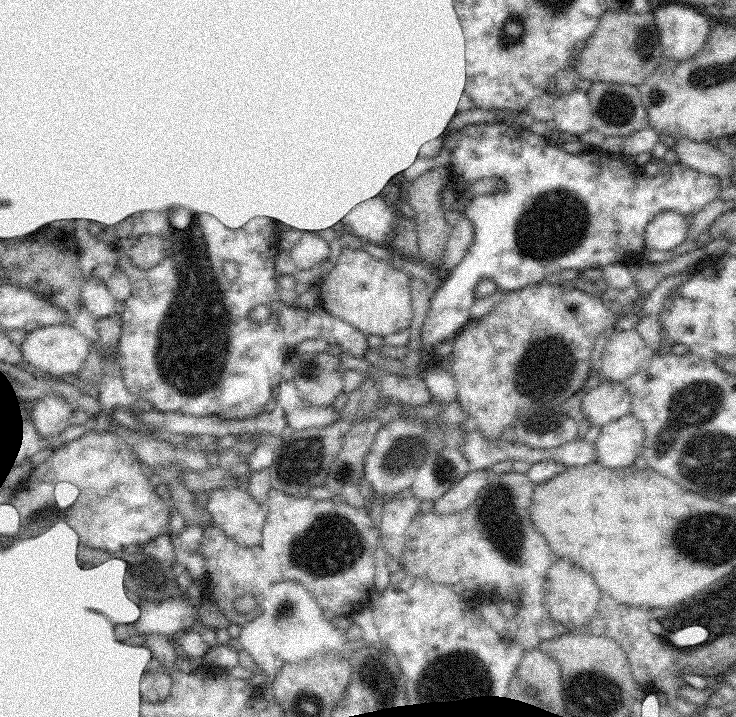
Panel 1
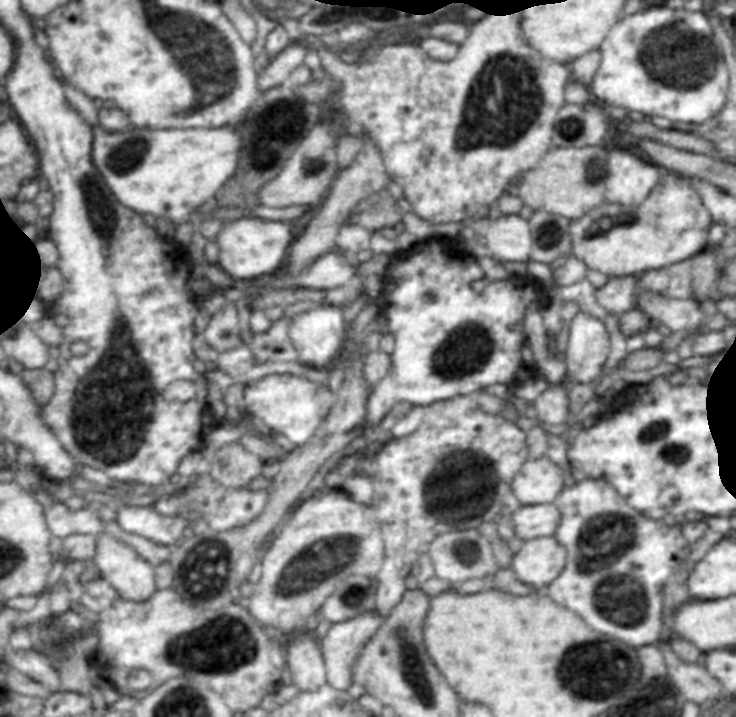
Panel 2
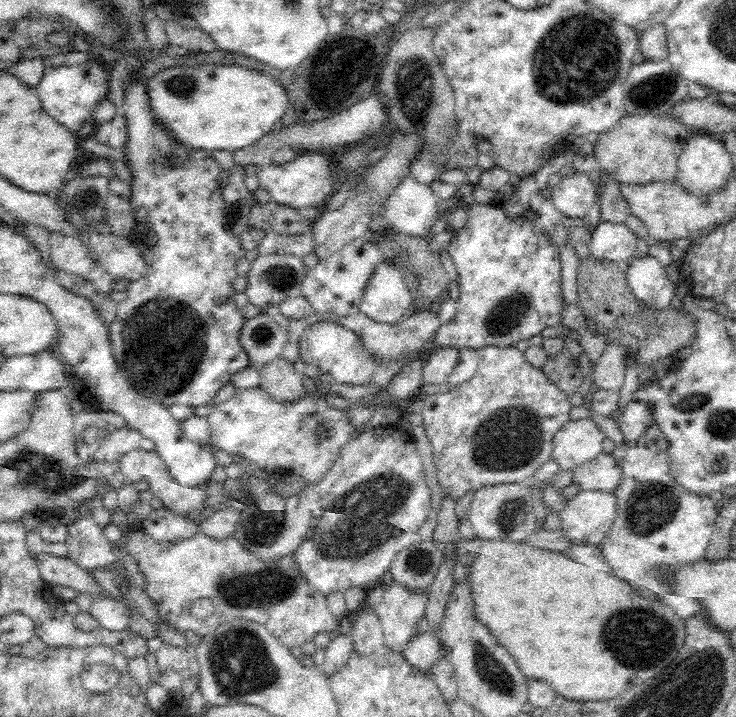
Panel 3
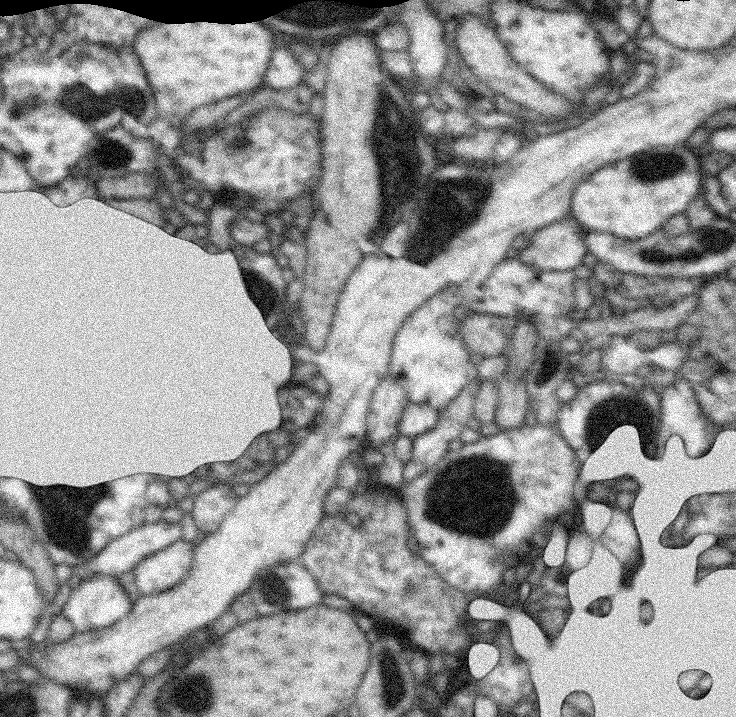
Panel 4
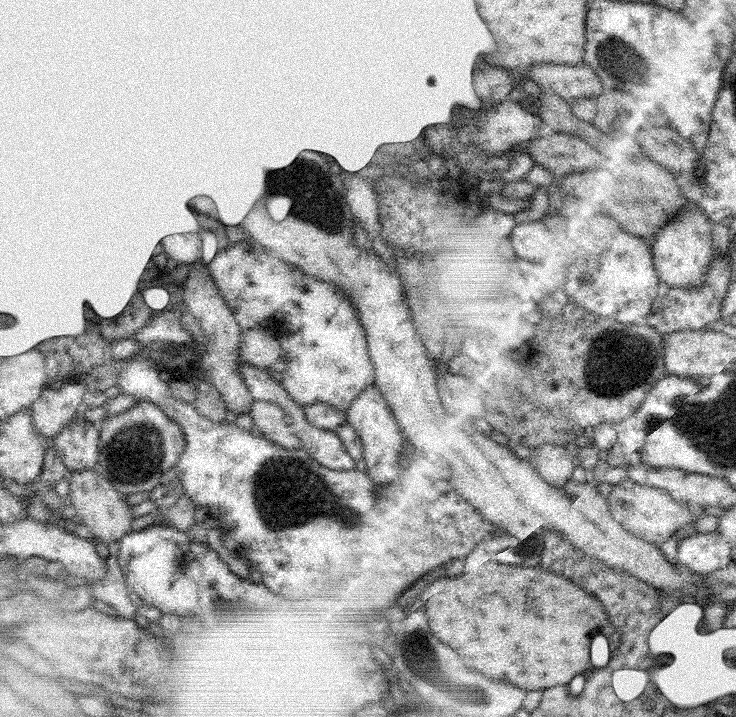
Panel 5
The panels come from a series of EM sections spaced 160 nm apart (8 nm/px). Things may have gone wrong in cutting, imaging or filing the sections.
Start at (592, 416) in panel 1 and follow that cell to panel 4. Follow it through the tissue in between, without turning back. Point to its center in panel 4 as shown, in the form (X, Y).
(121, 555)

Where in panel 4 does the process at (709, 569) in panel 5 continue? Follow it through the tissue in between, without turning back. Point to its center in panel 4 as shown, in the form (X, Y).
(100, 602)

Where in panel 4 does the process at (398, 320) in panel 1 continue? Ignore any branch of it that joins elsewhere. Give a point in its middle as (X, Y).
(427, 450)

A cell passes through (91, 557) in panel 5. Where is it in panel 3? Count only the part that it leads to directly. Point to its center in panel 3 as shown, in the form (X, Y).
(3, 415)

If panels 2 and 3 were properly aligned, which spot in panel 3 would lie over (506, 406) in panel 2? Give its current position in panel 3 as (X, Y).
(557, 360)

